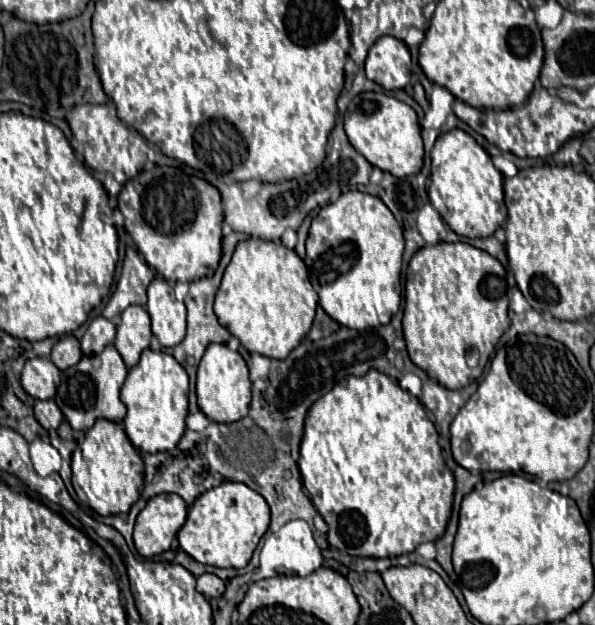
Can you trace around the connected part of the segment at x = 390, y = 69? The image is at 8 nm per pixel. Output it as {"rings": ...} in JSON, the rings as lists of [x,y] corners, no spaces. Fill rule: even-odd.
{"rings":[[[381,37],[369,49],[365,59],[365,73],[383,89],[401,89],[411,77],[411,53],[407,45],[395,37]]]}

